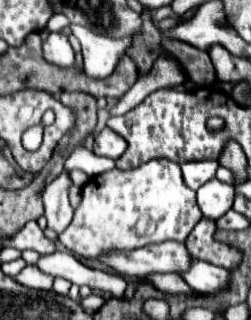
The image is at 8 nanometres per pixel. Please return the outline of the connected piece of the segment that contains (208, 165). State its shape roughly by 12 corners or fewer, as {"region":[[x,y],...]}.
{"region":[[218,161],[182,163],[190,189],[200,189],[214,179]]}

